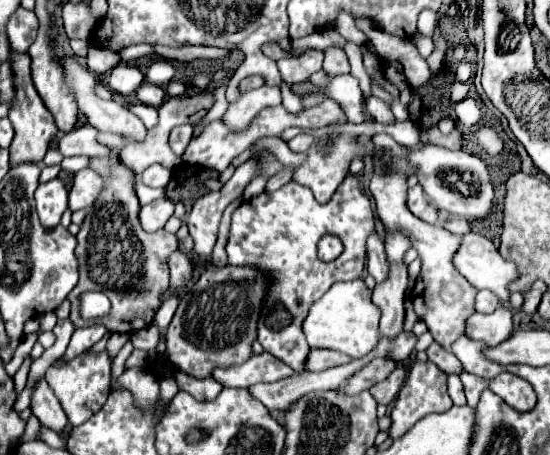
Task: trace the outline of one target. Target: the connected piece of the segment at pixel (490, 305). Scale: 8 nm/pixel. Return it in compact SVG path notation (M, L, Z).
M478 291L476 295L476 311L478 313L492 313L498 307L498 299L492 291Z

